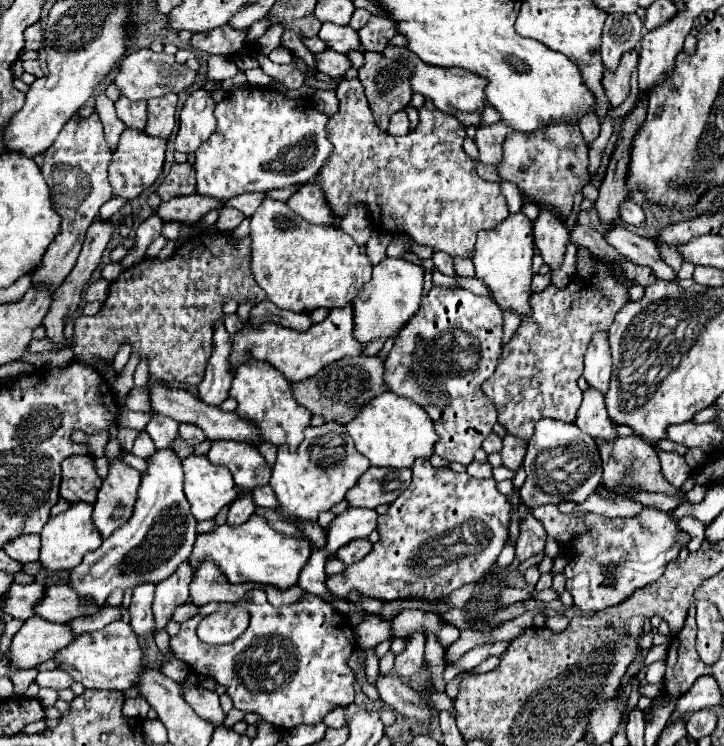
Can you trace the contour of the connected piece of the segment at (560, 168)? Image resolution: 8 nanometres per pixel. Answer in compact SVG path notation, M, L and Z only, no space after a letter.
M549 124L528 136L524 132L513 132L503 142L503 157L497 171L501 179L517 184L535 204L553 204L563 216L569 216L575 192L589 182L587 142L577 124Z

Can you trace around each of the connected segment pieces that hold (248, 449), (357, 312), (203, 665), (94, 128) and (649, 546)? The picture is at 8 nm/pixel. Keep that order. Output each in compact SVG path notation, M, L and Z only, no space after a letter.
M211 442L207 458L211 464L229 468L235 484L245 492L269 484L271 470L255 446L241 442Z
M385 258L373 268L373 278L363 284L353 300L353 324L355 338L365 346L365 356L377 356L385 340L397 336L397 332L419 310L423 296L423 268L401 258Z
M255 588L243 596L243 608L251 614L249 628L235 642L221 646L211 646L197 638L201 616L183 622L179 634L171 636L169 642L175 658L183 660L197 674L211 676L227 686L237 710L255 712L281 730L299 724L319 724L331 710L353 702L355 676L347 660L355 648L355 636L347 618L335 612L331 604L305 594L297 604L275 608L267 602L265 592Z
M93 112L89 118L73 116L59 132L51 148L47 148L41 172L51 190L53 208L63 218L63 224L61 224L61 234L47 248L43 256L43 264L33 272L31 278L33 286L43 286L49 292L55 292L59 284L63 284L63 280L69 276L81 252L81 244L85 240L87 228L97 218L99 208L113 198L111 184L107 180L109 162L111 162L111 148L105 142L103 124L97 112Z
M555 504L535 508L531 514L539 518L549 536L559 540L565 552L575 554L575 560L565 566L563 574L567 576L567 590L575 606L583 612L599 612L621 604L635 590L657 580L667 562L675 560L679 550L689 542L689 536L677 528L671 512L659 512L647 506L635 518L613 520L599 514L575 518L571 514L561 514Z

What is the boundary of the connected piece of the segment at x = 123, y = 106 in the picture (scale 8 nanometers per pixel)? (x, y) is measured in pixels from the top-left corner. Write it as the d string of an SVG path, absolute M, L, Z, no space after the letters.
M121 96L115 102L115 110L119 120L123 120L123 124L127 128L137 128L143 130L147 124L147 102L131 102L125 96Z

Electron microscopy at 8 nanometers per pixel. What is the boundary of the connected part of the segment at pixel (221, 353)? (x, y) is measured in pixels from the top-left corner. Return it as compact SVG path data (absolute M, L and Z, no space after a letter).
M223 322L215 326L215 346L211 360L207 364L207 372L203 382L199 384L199 398L205 404L211 406L221 406L223 400L229 398L231 390L231 368L229 368L229 354L231 354L231 340L229 332L225 330Z

